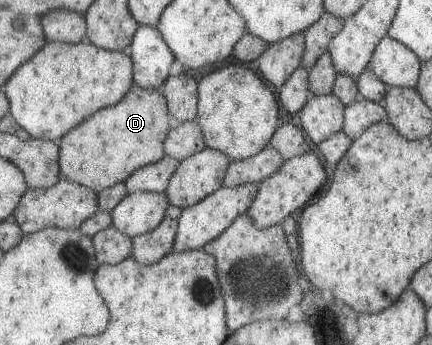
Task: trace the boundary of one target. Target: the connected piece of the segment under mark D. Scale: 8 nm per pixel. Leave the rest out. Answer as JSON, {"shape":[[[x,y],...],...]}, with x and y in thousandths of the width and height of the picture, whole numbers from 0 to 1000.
{"shape":[[[308,241],[289,270],[289,287],[271,293],[262,310],[215,328],[206,345],[164,368],[130,412],[139,507],[220,559],[287,528],[313,490],[380,455],[377,403],[387,397],[398,357],[373,270],[363,258],[326,255]]]}

